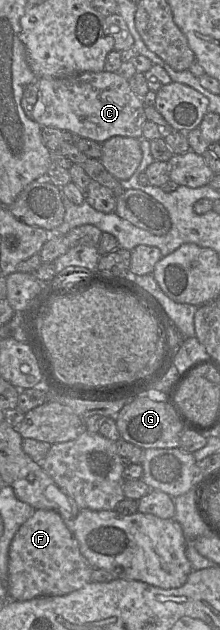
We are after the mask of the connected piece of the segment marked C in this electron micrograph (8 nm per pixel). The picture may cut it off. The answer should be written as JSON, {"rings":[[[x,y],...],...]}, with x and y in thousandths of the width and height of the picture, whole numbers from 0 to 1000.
{"rings":[[[477,111],[386,114],[309,124],[173,122],[114,140],[95,170],[186,202],[314,208],[455,229],[518,216],[641,221],[645,202],[668,192],[650,157],[595,143],[582,127]]]}

